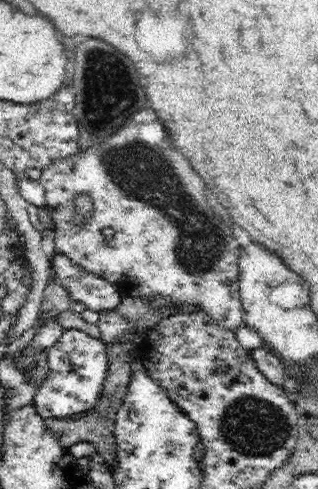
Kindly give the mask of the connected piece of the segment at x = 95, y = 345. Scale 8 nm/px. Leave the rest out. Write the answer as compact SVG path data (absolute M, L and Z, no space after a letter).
M66 329L62 339L47 351L47 364L49 374L32 403L43 420L84 414L96 407L109 370L107 346L101 340L79 329Z

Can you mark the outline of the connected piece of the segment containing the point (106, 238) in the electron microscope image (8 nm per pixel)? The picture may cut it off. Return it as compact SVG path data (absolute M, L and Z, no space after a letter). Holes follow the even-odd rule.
M146 106L142 110L135 112L132 118L129 118L110 138L104 139L104 142L100 142L98 146L92 146L92 148L83 151L79 150L74 156L56 159L48 164L41 170L41 177L38 181L44 187L45 207L49 209L55 226L54 242L56 252L65 254L86 272L93 272L115 284L122 298L128 296L138 298L139 296L140 298L145 298L153 308L159 308L159 310L166 310L170 306L171 308L177 306L175 310L180 310L180 306L196 304L204 309L222 328L235 332L238 326L242 324L242 301L238 290L239 252L241 246L236 237L234 237L234 226L230 228L230 224L224 222L220 216L216 216L212 206L208 205L208 200L206 200L207 186L202 182L202 177L193 169L190 160L176 148L164 123L158 118L156 111L152 107ZM76 195L90 195L90 199L92 199L94 210L90 212L90 218L86 222L73 220L75 215L73 202Z

